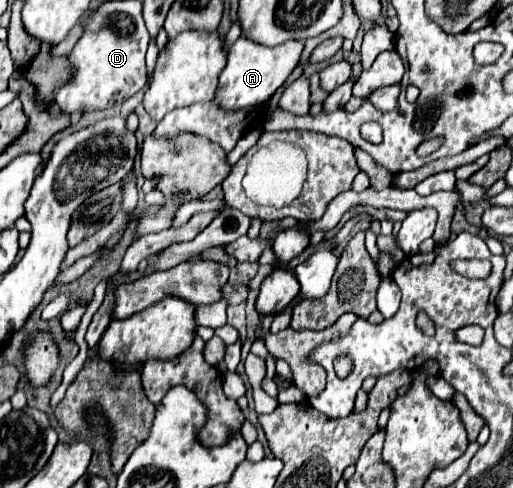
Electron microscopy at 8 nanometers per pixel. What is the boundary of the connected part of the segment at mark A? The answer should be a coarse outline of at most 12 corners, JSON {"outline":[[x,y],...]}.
{"outline":[[240,36],[216,100],[268,102],[298,66],[304,40],[270,48]]}

